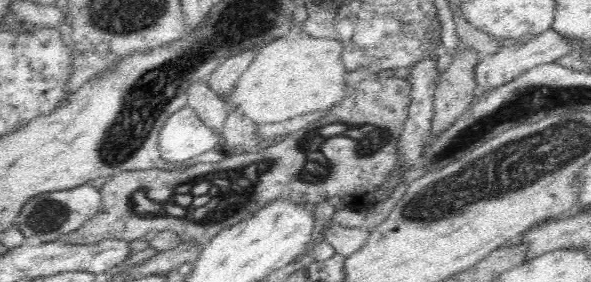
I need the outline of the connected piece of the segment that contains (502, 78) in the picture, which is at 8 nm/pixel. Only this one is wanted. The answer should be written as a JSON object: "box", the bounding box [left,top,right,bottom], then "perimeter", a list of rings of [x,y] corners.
{"box":[474,29,575,97],"perimeter":[[[550,29],[544,33],[535,36],[532,40],[519,43],[507,42],[503,43],[501,48],[496,53],[480,55],[479,64],[474,68],[476,80],[476,89],[474,96],[482,97],[486,91],[514,81],[520,77],[522,73],[543,63],[552,63],[564,55],[574,55],[575,49],[571,40],[560,36],[556,31]]]}

